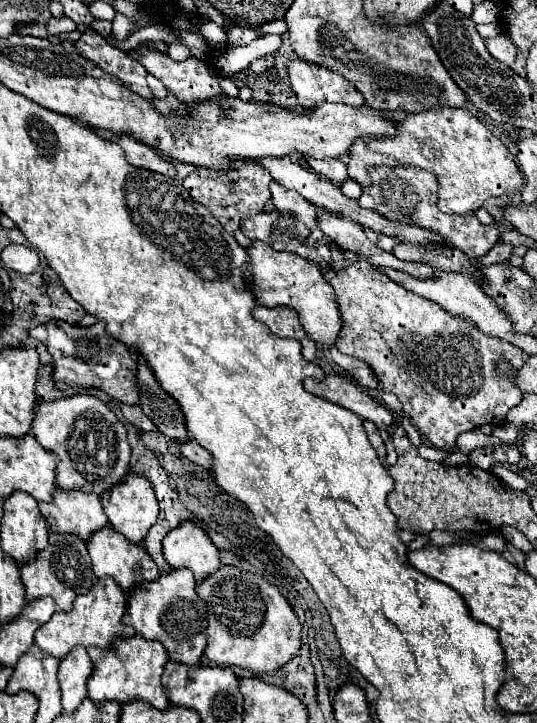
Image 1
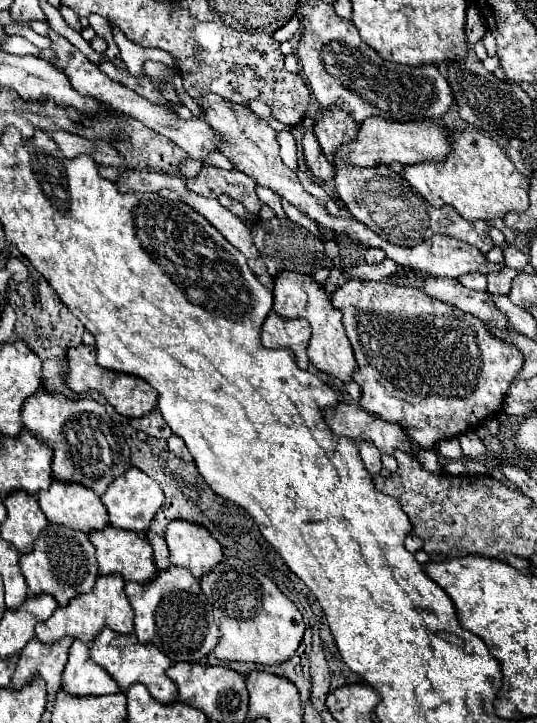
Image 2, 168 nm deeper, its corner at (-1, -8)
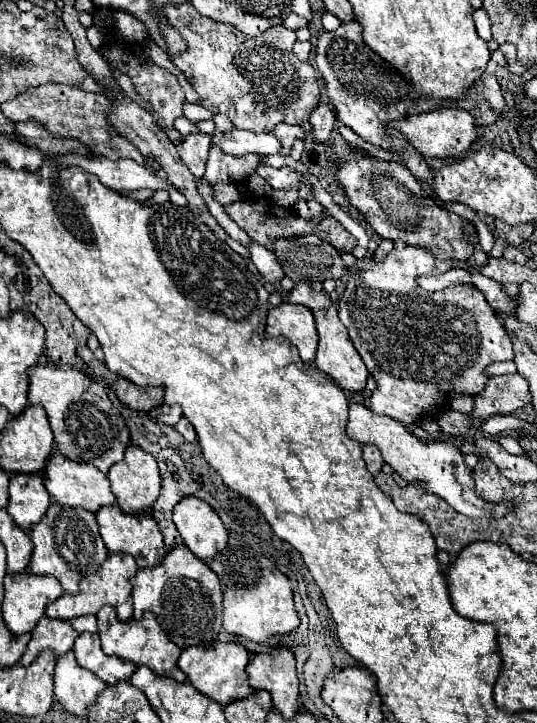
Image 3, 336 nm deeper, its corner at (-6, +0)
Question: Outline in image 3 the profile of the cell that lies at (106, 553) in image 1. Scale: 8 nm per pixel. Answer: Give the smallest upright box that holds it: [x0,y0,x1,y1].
[95,506,165,568]

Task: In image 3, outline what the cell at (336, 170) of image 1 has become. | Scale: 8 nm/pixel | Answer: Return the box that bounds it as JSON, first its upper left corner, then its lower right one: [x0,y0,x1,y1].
[309,102,337,142]

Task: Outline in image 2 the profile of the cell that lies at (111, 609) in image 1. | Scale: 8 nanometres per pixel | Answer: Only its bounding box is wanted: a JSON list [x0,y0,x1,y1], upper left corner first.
[36,574,134,644]

